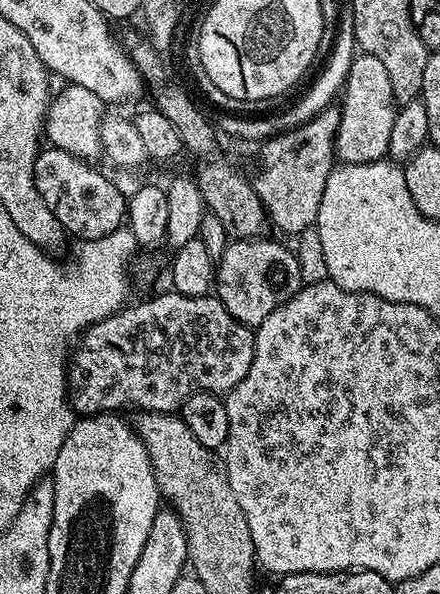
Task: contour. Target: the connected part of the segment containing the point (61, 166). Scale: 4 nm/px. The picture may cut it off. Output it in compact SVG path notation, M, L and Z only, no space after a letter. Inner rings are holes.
M46 147L39 152L34 168L36 191L40 191L44 203L48 203L52 215L60 219L71 238L84 241L112 235L112 231L123 228L126 221L127 194L122 194L100 170L92 166L68 151Z

